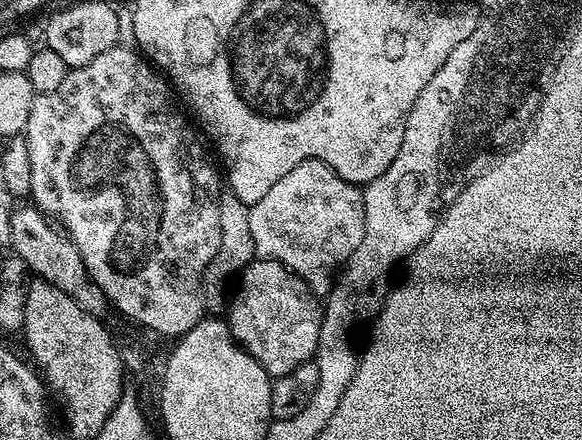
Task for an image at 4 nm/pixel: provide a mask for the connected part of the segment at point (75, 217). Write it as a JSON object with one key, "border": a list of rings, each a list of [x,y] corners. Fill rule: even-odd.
{"border":[[[118,46],[99,54],[99,58],[87,62],[87,66],[71,68],[57,89],[36,93],[31,102],[31,118],[27,118],[27,126],[23,133],[31,153],[32,203],[69,233],[83,258],[83,266],[99,286],[99,290],[103,290],[105,299],[114,309],[118,308],[123,315],[130,316],[135,323],[142,324],[153,332],[173,336],[172,338],[187,334],[187,330],[195,327],[200,320],[206,319],[203,282],[207,266],[219,250],[217,198],[223,191],[223,176],[218,165],[216,163],[213,165],[209,161],[209,156],[205,153],[200,138],[197,137],[198,129],[196,127],[193,129],[189,125],[188,115],[185,117],[183,113],[177,112],[176,103],[178,104],[178,101],[175,99],[174,89],[167,83],[166,77],[140,51]]]}

